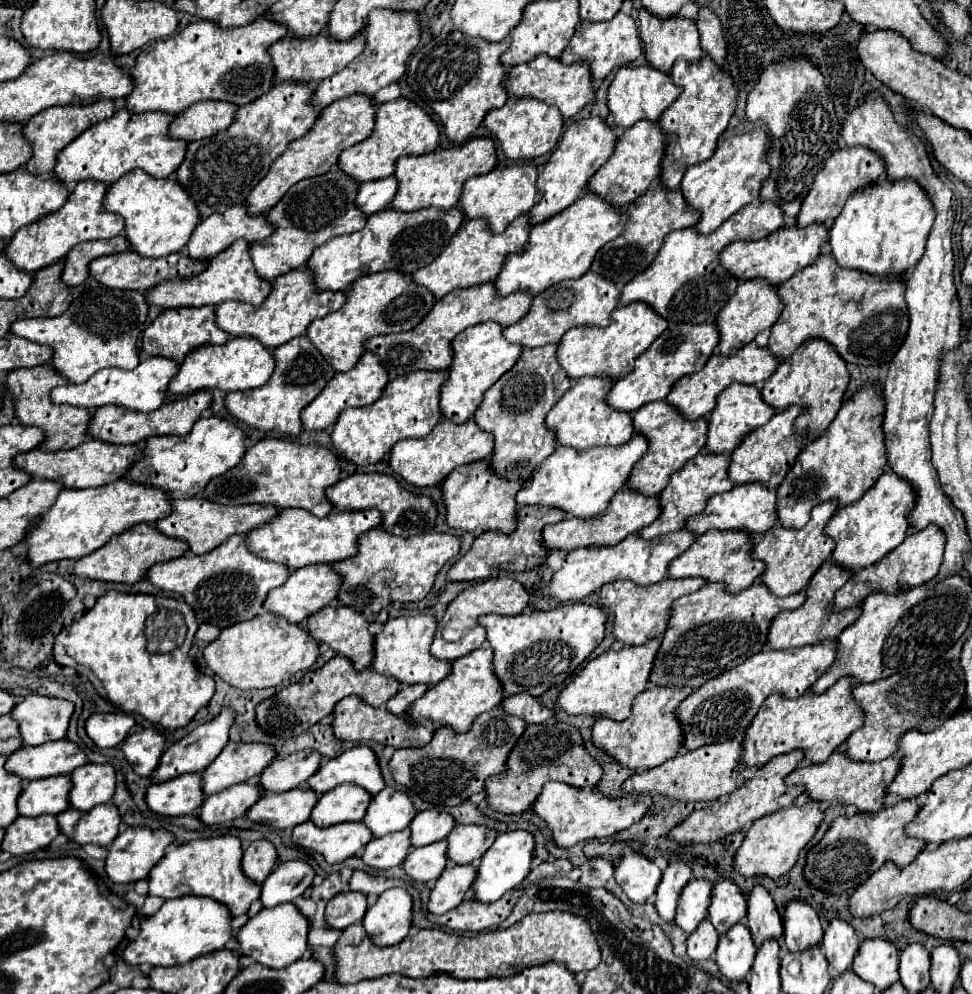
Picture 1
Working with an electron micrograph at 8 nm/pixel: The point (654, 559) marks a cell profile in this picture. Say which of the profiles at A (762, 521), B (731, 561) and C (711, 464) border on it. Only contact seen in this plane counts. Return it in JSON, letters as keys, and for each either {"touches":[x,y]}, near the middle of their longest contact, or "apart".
{"A":{"touches":[692,530]},"B":{"touches":[679,555]},"C":{"touches":[659,535]}}

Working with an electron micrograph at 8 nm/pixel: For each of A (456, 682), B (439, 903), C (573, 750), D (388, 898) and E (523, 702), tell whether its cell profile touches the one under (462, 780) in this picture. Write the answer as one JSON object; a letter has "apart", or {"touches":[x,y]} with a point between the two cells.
{"A":{"touches":[471,725]},"B":"apart","C":{"touches":[506,760]},"D":"apart","E":{"touches":[514,715]}}

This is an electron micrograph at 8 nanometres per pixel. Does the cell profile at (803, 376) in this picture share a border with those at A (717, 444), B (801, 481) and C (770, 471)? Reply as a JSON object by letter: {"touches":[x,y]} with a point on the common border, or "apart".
{"A":{"touches":[766,401]},"B":{"touches":[828,424]},"C":{"touches":[797,417]}}

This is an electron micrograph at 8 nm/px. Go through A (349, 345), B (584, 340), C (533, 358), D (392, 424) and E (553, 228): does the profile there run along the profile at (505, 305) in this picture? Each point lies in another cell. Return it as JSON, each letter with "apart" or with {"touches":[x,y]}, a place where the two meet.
{"A":{"touches":[399,331]},"B":"apart","C":"apart","D":{"touches":[422,370]},"E":{"touches":[511,293]}}

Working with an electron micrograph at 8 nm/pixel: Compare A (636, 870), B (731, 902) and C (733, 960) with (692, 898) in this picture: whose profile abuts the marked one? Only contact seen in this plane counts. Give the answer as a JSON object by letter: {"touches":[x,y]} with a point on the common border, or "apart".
{"A":"apart","B":{"touches":[710,899]},"C":"apart"}

